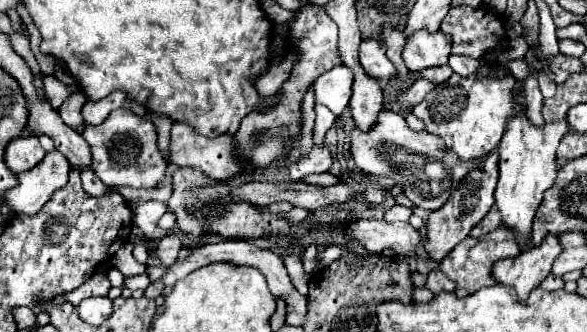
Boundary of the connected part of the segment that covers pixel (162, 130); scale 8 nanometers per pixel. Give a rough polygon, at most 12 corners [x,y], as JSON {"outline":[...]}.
{"outline":[[147,115],[157,127],[159,151],[169,165],[171,121],[159,115]]}

